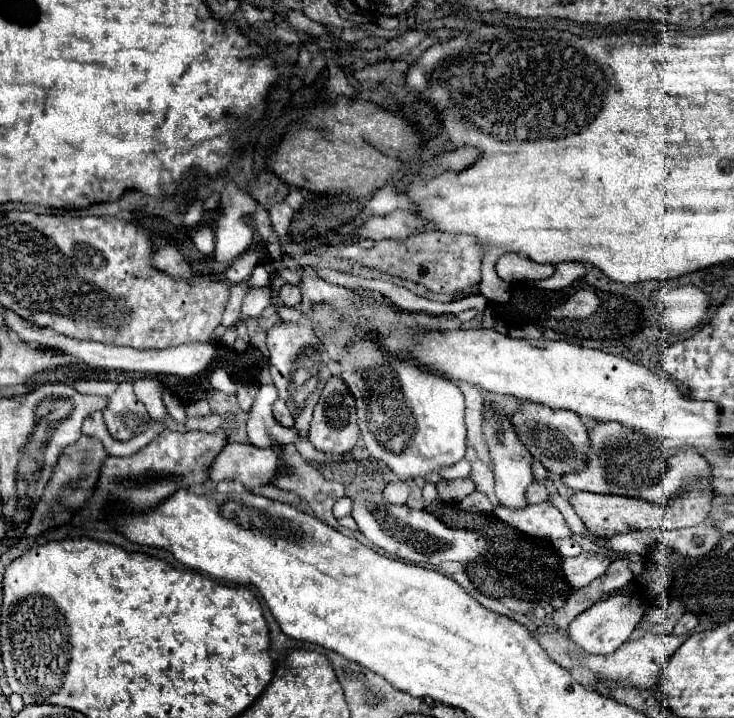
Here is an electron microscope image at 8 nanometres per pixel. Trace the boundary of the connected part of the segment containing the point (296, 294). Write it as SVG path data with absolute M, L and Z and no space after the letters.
M285 284L281 290L279 290L279 302L287 308L295 308L301 304L301 290L297 286L291 286L291 284Z

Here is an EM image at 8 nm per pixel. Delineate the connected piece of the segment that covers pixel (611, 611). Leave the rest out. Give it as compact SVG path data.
M613 594L595 602L589 610L579 614L569 626L569 638L589 654L611 654L623 642L629 640L631 632L641 622L643 614L645 606L641 604L639 598L635 598L633 594Z

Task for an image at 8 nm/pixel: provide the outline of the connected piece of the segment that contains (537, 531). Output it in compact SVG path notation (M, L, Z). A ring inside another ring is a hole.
M549 502L531 504L523 510L503 510L501 506L497 506L493 514L533 538L559 540L571 536L571 528L567 526L563 514Z

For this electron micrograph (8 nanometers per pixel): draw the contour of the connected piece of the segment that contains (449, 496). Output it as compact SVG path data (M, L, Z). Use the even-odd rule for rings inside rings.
M447 480L447 482L437 482L435 484L439 500L441 502L459 502L465 496L469 496L475 490L473 480Z

